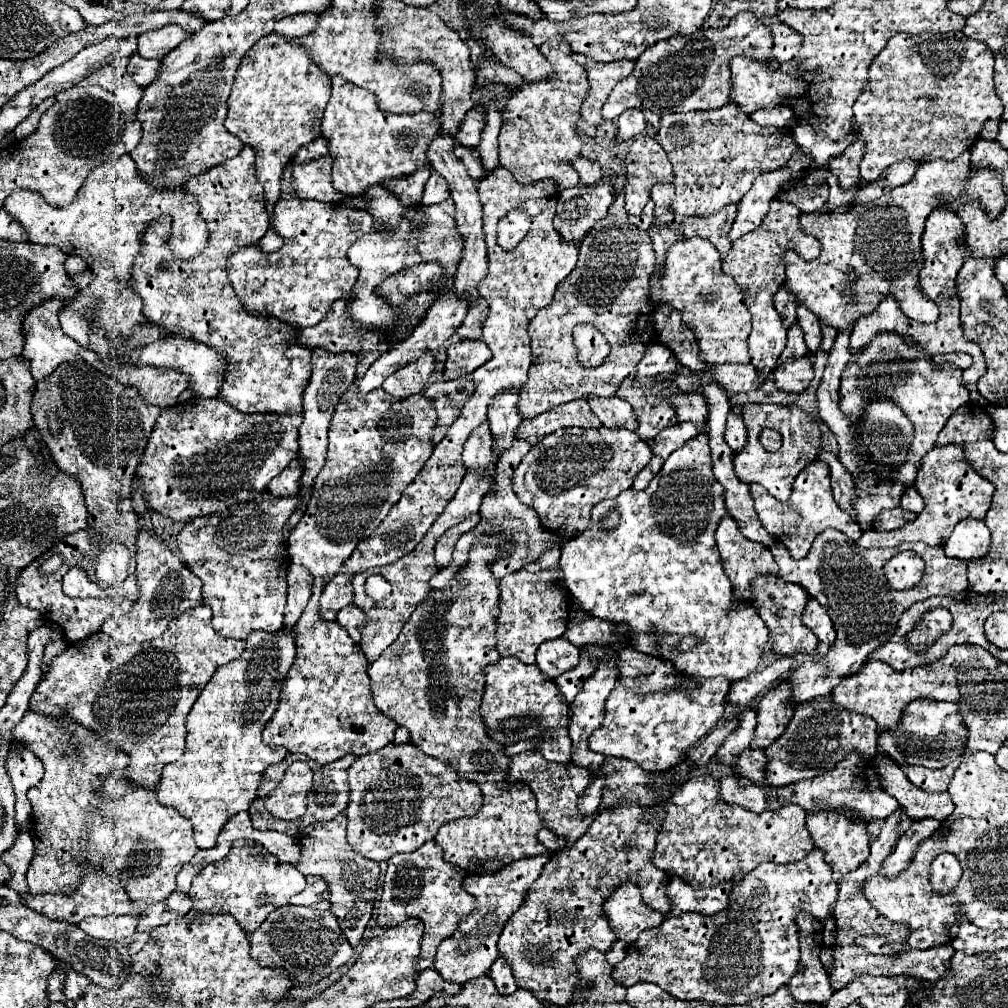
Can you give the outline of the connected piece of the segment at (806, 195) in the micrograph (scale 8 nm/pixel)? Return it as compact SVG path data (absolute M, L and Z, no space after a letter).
M801 170L795 178L783 184L777 198L795 204L801 212L815 212L825 206L829 196L829 188L825 182L815 184L815 178L809 170Z

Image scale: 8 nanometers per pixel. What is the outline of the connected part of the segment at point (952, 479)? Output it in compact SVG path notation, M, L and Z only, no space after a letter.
M953 444L937 446L927 456L923 456L923 464L919 466L919 476L915 480L915 488L925 500L925 508L917 516L917 520L891 532L867 530L863 538L859 540L861 546L865 548L885 546L887 548L887 546L897 546L901 542L925 542L929 546L943 546L947 542L947 536L953 532L959 520L963 518L983 520L985 518L991 506L993 492L995 492L993 484L985 480L981 474L975 474L975 468L963 456L963 450Z

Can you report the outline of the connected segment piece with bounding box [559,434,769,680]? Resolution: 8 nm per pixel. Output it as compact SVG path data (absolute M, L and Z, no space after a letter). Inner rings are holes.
M699 434L687 440L685 446L671 452L659 474L643 492L629 488L617 498L599 502L591 510L589 528L579 538L567 542L561 550L559 564L563 568L565 584L579 608L583 608L587 614L611 622L629 622L635 636L633 646L637 650L661 660L669 660L677 670L699 678L747 678L761 662L769 632L751 604L735 600L733 586L723 572L713 534L725 512L723 488L711 470L707 434ZM609 510L619 512L619 526L605 534L605 530L599 530L599 522L607 518ZM689 632L699 636L699 644L691 652L675 652L673 646Z

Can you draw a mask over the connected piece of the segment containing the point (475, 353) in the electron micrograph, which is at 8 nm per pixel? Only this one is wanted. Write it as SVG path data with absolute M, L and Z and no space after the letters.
M455 340L447 348L447 360L443 368L443 378L461 378L457 370L463 374L471 374L475 368L485 364L491 358L491 350L483 340Z

